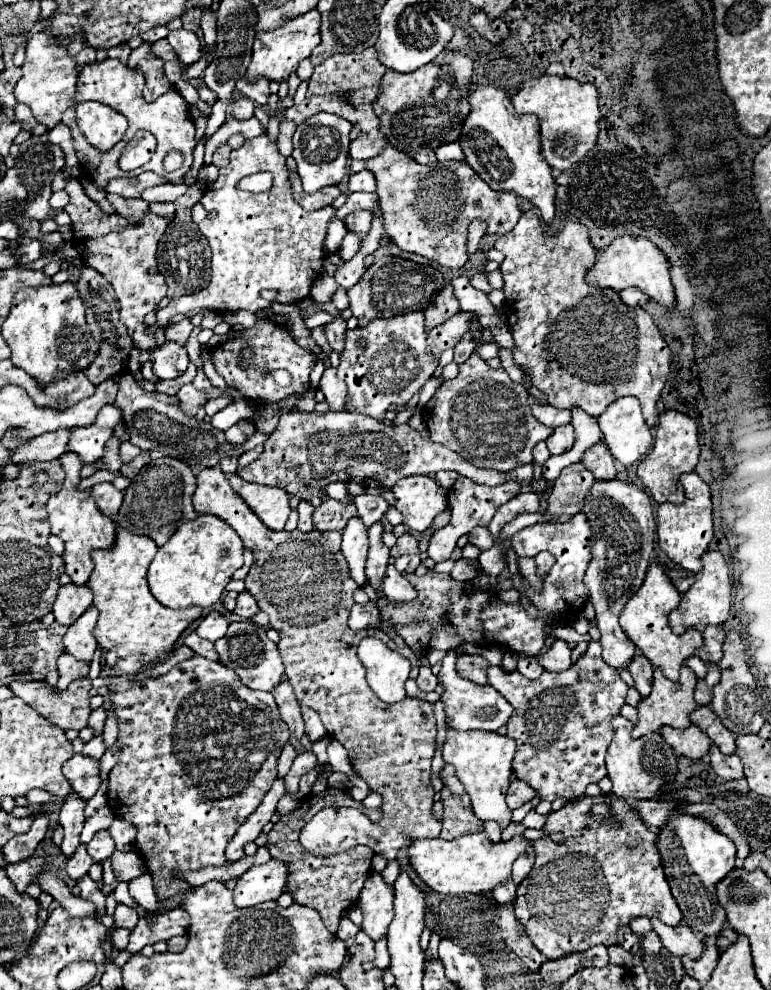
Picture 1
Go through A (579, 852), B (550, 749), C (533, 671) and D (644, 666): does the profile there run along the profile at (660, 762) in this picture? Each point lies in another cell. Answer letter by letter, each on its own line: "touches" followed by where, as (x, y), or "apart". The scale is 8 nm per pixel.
A: touches (622, 798)
B: touches (610, 742)
C: apart
D: apart

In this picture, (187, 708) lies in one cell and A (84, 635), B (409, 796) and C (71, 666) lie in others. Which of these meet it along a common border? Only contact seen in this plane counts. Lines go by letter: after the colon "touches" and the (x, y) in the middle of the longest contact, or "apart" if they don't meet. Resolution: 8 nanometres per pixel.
A: apart
B: touches (280, 716)
C: apart

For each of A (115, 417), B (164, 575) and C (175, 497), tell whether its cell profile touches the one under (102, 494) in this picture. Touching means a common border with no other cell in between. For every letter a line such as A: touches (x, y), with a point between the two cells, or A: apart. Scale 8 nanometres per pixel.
A: apart
B: apart
C: touches (120, 506)

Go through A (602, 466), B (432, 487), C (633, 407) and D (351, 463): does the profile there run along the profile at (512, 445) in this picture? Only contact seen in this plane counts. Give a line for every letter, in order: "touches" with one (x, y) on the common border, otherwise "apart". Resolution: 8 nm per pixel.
A: apart
B: apart
C: apart
D: touches (471, 461)

